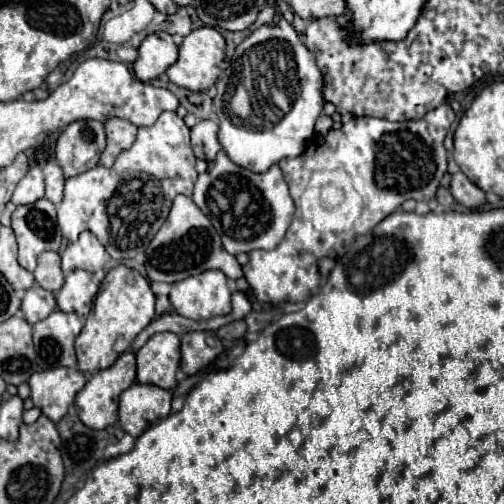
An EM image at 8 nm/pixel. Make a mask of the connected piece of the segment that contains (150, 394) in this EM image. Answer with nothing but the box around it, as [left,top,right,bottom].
[118,383,172,437]

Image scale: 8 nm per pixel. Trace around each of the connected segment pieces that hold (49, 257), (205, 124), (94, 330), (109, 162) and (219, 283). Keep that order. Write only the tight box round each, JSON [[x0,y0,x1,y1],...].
[[34,251,64,293],[192,121,220,161],[76,265,156,375],[100,119,136,167],[170,271,232,321]]

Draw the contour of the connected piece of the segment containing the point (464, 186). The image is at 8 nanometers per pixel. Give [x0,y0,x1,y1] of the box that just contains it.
[450,171,486,209]

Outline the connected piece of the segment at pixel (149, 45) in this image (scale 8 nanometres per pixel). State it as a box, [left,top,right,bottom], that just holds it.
[134,31,178,83]

